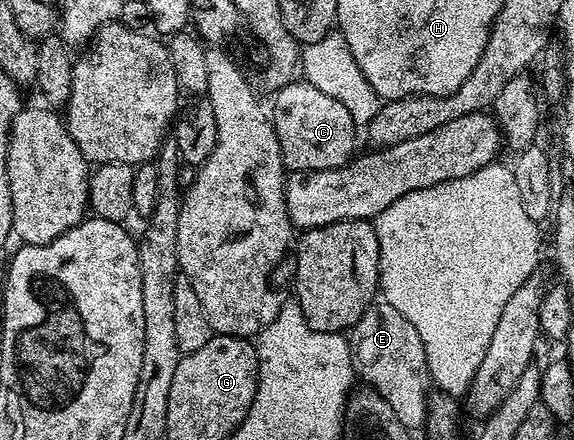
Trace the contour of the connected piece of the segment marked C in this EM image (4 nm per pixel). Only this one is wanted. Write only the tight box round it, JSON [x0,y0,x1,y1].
[274,78,357,173]

